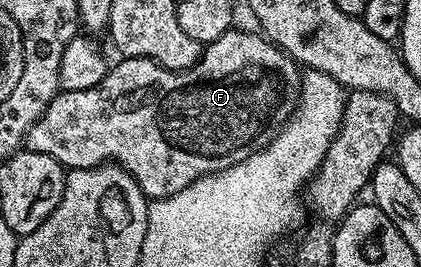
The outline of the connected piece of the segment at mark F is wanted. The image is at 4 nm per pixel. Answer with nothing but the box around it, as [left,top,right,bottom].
[24,31,303,201]

